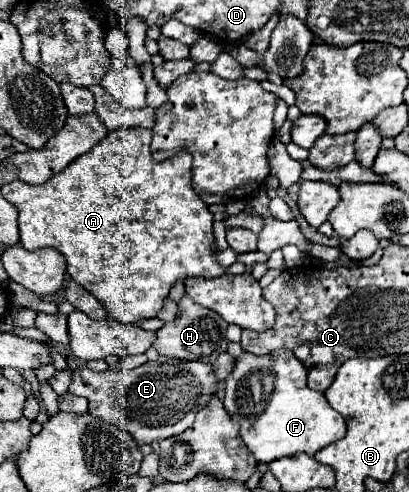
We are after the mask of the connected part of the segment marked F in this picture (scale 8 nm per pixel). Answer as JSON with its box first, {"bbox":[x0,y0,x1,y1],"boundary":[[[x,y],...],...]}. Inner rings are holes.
{"bbox":[224,350,346,462],"boundary":[[[276,350],[264,356],[242,352],[234,372],[226,378],[224,406],[240,424],[240,436],[258,462],[272,462],[282,456],[306,452],[314,456],[324,446],[346,434],[346,422],[322,392],[306,386],[306,368],[290,350]]]}

